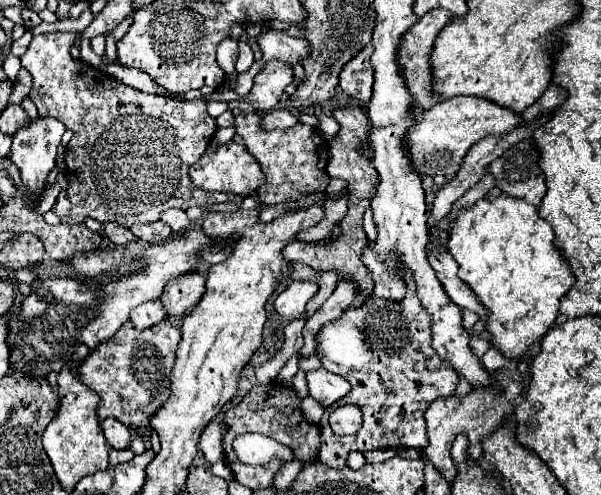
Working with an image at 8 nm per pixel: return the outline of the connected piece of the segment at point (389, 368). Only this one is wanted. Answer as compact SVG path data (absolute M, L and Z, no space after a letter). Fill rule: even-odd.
M411 273L405 275L407 293L401 301L389 301L371 295L359 307L343 311L343 315L321 329L317 351L327 371L343 375L351 383L351 393L327 407L321 417L321 453L319 461L331 469L343 469L351 451L371 451L399 447L399 429L403 431L403 447L425 449L427 425L425 411L439 399L455 393L459 381L455 369L437 357L431 347L433 319L417 297L417 283ZM343 403L359 403L365 411L365 423L355 435L339 437L329 427L329 411Z

